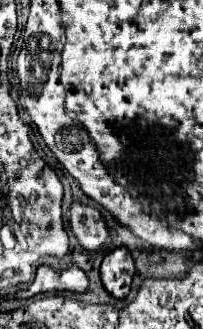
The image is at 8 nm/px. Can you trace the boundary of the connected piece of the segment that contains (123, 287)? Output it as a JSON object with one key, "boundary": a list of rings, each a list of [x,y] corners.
{"boundary":[[[125,246],[111,250],[103,258],[101,280],[103,280],[103,286],[107,288],[107,292],[113,294],[115,298],[123,300],[129,294],[133,274],[135,274],[135,262],[131,258],[131,252]]]}

